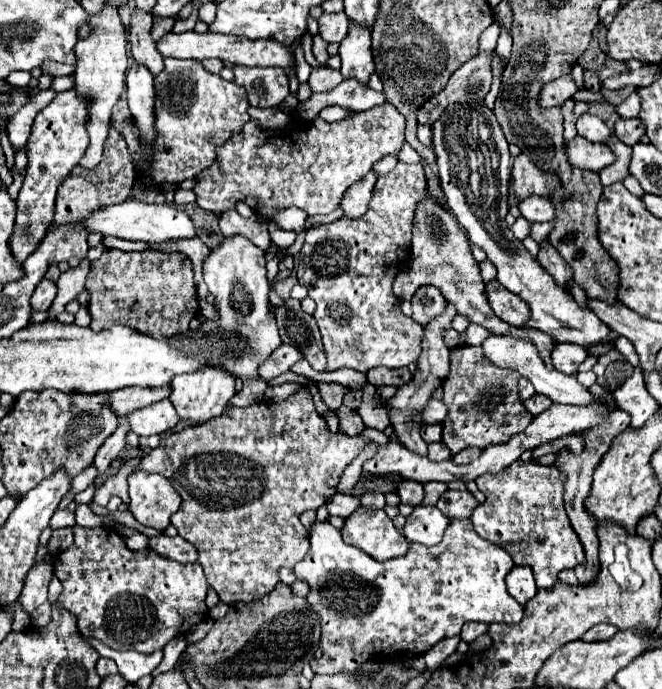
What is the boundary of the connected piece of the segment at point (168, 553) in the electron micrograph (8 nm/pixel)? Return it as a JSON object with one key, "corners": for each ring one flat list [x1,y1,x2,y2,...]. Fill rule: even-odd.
{"corners":[[160,535,160,537,152,537,150,539,150,549,154,549,156,553,180,561,180,563,194,563,198,561,198,549,194,549,194,545,190,545,190,541,186,541,184,537,176,535,176,537,168,537,168,535]]}

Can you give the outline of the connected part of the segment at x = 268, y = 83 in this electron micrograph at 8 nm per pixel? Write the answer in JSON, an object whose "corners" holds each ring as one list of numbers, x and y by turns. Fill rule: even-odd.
{"corners":[[234,67,234,81,248,93,250,107,276,107,288,97,288,77,278,67]]}

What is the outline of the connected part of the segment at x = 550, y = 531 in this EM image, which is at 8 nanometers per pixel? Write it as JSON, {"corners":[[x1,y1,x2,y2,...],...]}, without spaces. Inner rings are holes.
{"corners":[[518,459,502,473,478,477,476,485,486,495,486,501,470,517,476,533,502,545,516,565,528,565,534,571,538,591,552,589,560,571,582,565,584,549,566,515,564,475,556,467]]}

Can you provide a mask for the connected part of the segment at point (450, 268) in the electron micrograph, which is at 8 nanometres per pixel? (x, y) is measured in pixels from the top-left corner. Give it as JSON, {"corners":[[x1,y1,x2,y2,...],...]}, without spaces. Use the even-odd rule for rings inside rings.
{"corners":[[426,195,418,203,418,211,414,211,414,233,412,233,410,259,394,279,394,295,396,297,412,297,420,285,438,287,440,293,444,295,444,299,448,303,456,305,456,311,460,315,464,315,472,323,486,327,494,335,506,335,506,337,518,337,518,339,532,341,536,345,544,365,552,367,550,353,554,349,554,339,548,333,542,333,536,329,526,329,526,327,514,329,512,325,506,325,506,323,502,323,500,317,496,317,496,313,490,309,490,305,486,301,486,291,484,291,486,283,480,277,480,267,472,255,468,235,458,225,456,217,446,207,442,207,432,195]]}

